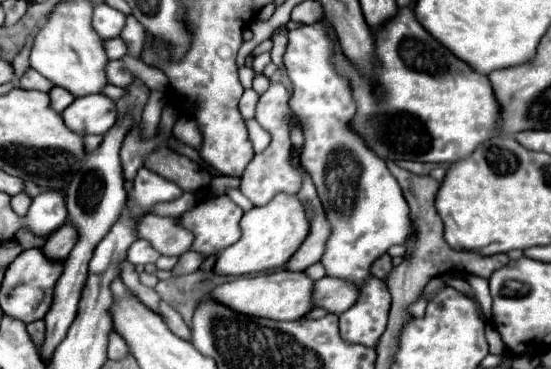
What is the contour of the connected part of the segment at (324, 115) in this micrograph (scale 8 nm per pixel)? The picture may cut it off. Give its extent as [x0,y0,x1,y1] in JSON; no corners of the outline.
[284,19,410,347]

